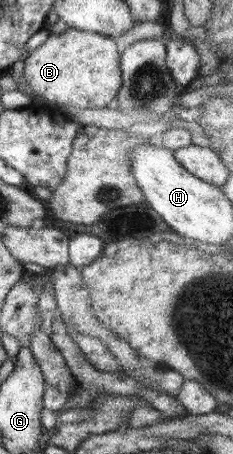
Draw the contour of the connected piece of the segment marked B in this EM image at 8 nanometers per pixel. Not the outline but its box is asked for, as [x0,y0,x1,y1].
[23,28,121,109]

